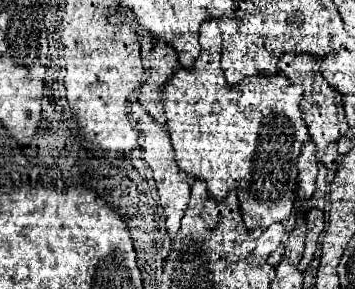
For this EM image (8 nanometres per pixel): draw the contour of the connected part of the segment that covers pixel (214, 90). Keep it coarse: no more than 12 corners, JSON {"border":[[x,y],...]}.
{"border":[[221,31],[165,91],[175,163],[237,193],[249,231],[293,215],[303,87],[227,87]]}

